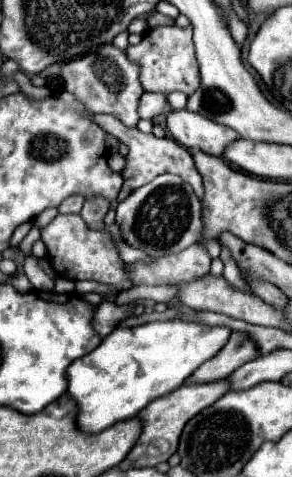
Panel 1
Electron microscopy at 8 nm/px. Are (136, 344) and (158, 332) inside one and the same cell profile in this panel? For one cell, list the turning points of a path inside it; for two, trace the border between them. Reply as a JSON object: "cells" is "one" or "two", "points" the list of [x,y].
{"cells":"one","points":[[147,336]]}

